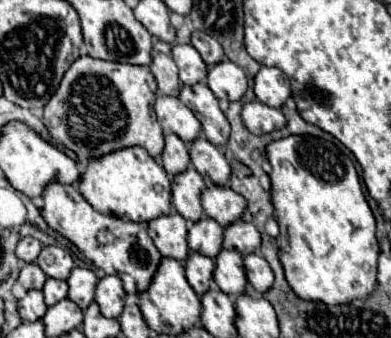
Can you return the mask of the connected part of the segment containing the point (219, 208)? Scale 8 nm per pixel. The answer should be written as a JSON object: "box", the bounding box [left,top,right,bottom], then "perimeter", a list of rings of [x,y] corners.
{"box":[201,183,247,227],"perimeter":[[[207,183],[207,187],[201,193],[201,201],[205,215],[211,215],[211,219],[215,219],[221,227],[223,223],[231,223],[231,219],[239,219],[247,205],[243,195],[235,193],[227,185],[215,183]]]}

